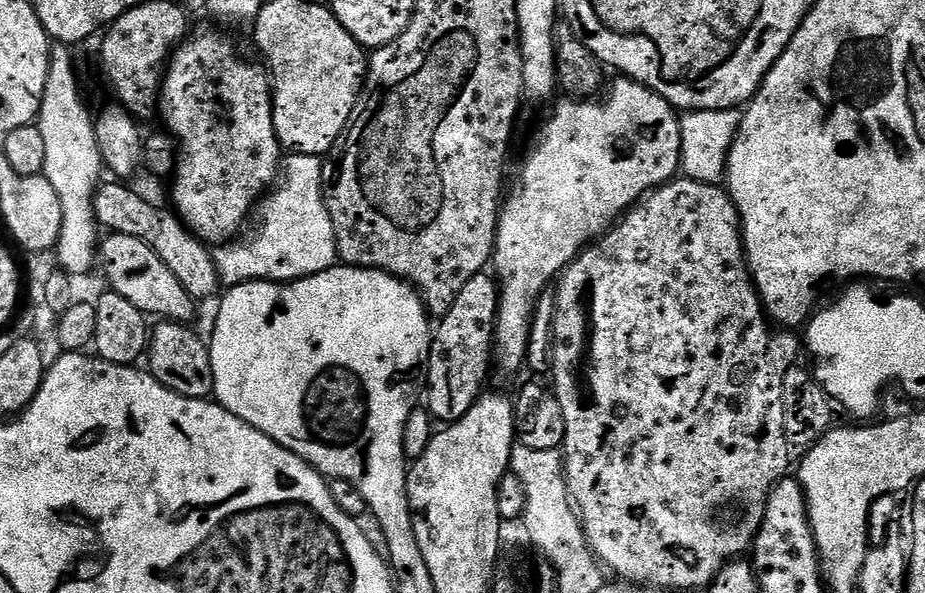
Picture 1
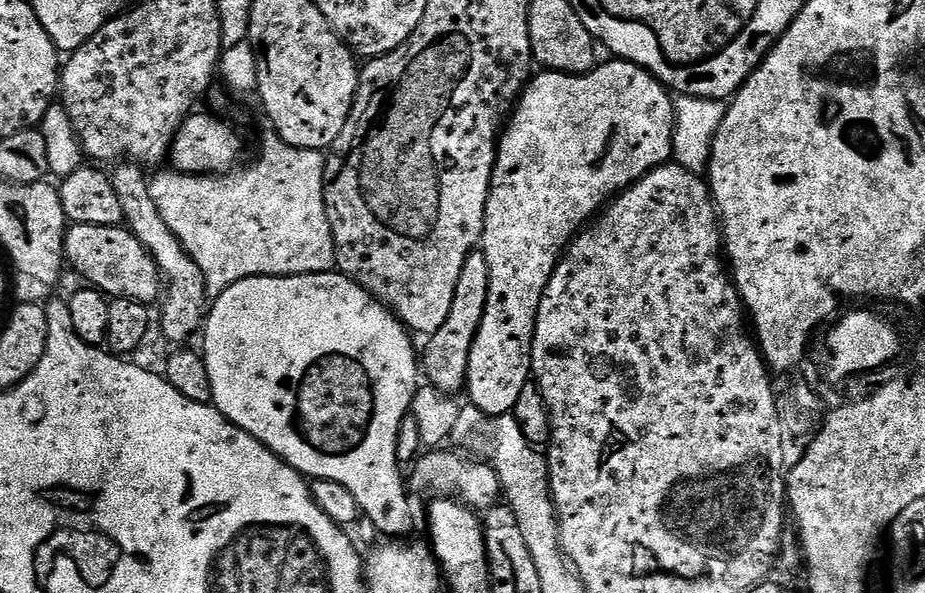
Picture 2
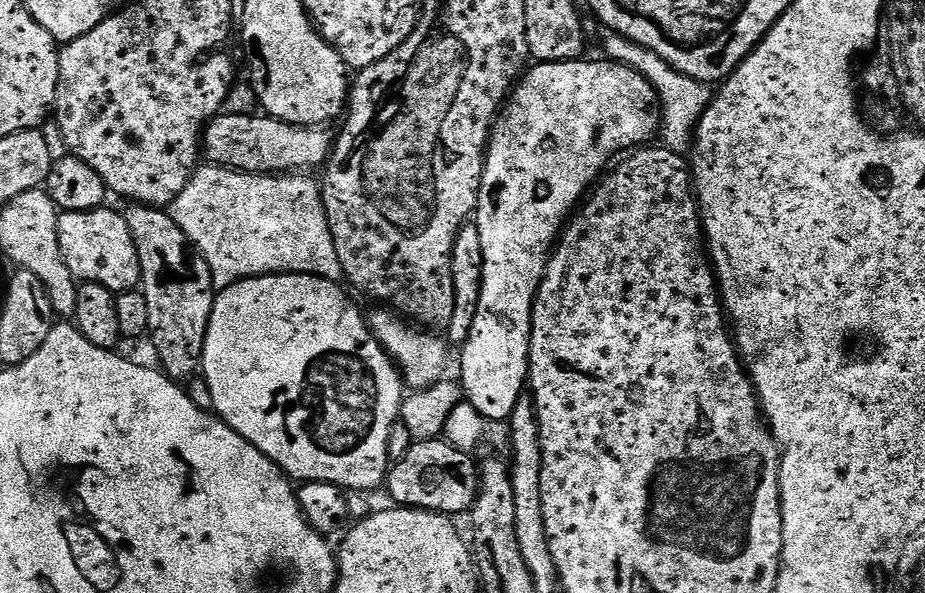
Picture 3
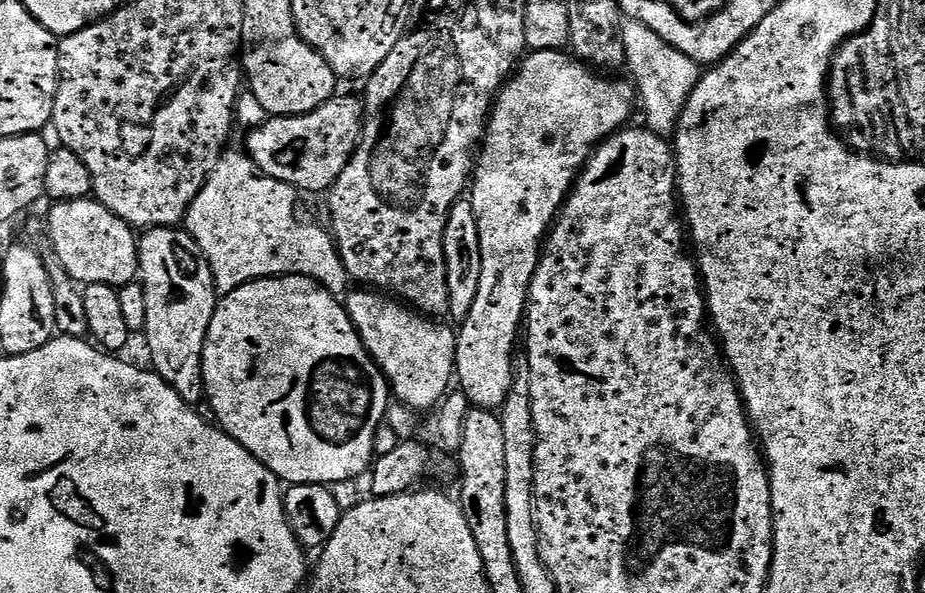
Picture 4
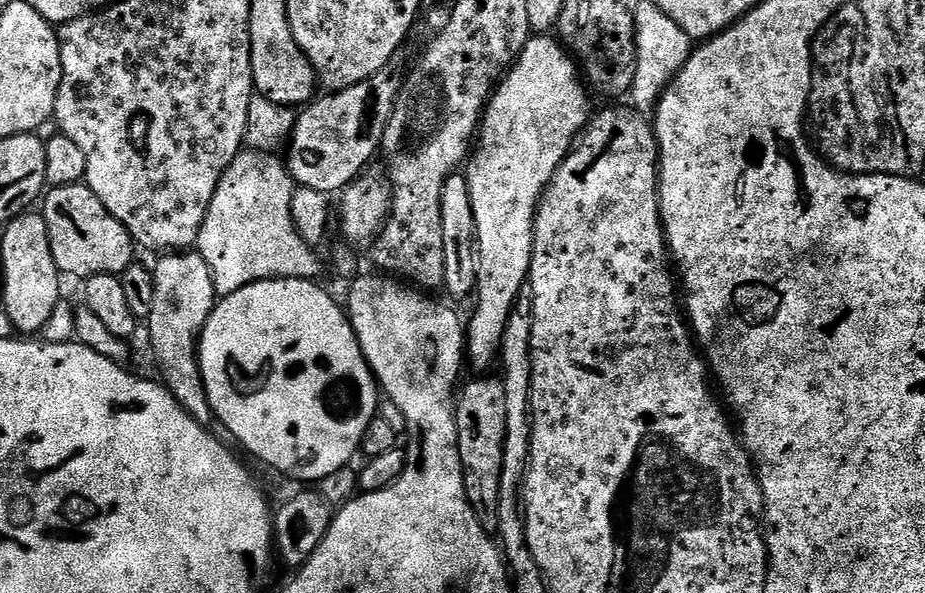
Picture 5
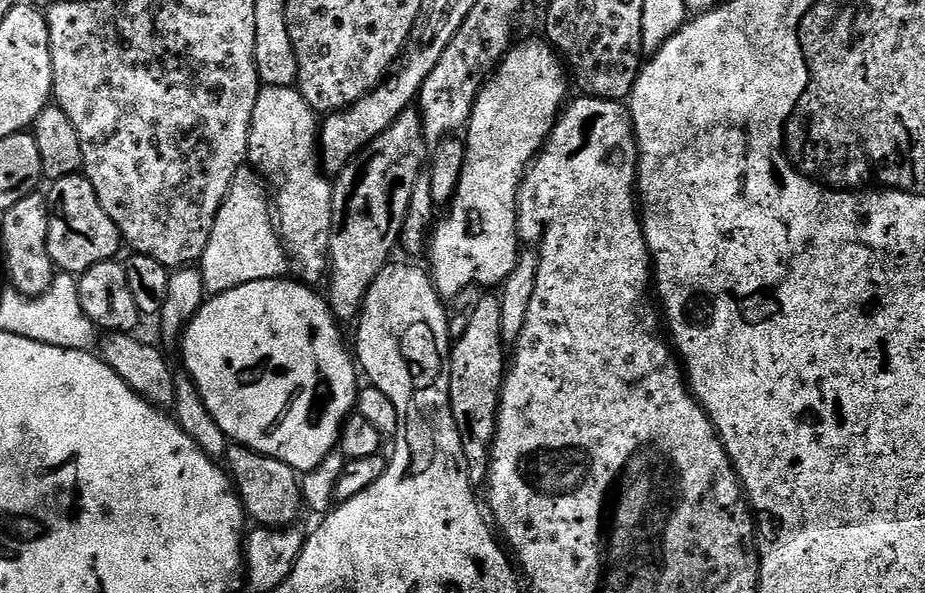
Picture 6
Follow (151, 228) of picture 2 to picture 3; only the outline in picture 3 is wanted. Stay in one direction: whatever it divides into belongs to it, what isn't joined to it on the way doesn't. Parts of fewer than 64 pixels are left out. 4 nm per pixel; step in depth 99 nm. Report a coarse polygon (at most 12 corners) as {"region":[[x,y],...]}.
{"region":[[167,211],[123,215],[164,375],[197,375],[218,289]]}

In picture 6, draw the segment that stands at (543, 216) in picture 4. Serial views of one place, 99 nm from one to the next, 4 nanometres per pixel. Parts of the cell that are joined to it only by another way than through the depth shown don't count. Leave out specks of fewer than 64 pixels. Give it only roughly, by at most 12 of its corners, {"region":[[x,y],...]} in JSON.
{"region":[[543,39],[480,89],[433,277],[503,285],[520,182],[565,107]]}

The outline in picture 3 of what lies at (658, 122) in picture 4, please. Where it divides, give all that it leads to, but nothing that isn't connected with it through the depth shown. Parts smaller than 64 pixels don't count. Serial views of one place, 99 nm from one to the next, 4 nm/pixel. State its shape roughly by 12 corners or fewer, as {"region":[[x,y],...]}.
{"region":[[615,34],[603,55],[650,82],[660,99],[662,144],[693,147],[713,85],[674,70]]}

